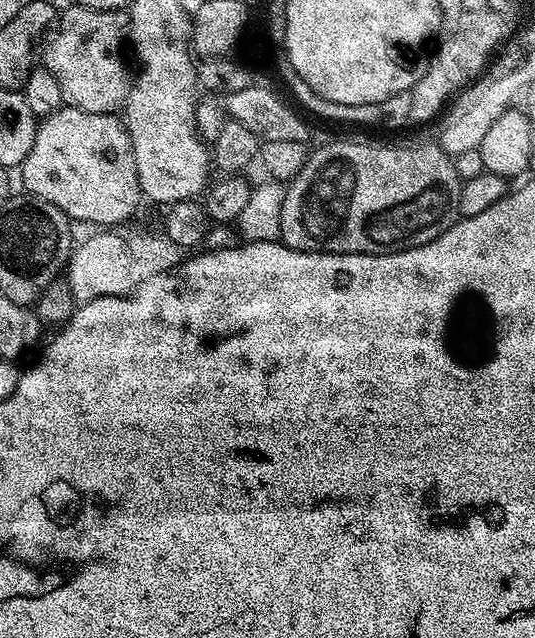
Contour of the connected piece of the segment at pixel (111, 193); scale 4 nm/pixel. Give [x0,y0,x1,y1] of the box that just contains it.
[21,105,141,228]

